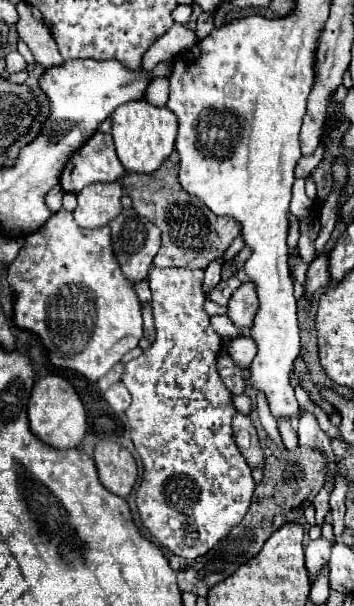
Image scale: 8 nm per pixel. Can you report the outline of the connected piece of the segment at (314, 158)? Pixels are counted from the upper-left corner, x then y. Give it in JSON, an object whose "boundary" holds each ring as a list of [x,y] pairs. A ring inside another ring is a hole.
{"boundary":[[[325,141],[319,143],[319,147],[315,149],[313,155],[301,157],[299,163],[297,163],[297,167],[295,167],[295,175],[297,177],[309,177],[311,171],[313,171],[313,167],[317,167],[317,163],[323,159],[323,149],[325,149]]]}

